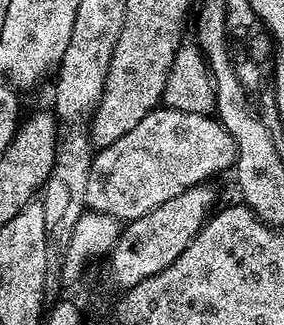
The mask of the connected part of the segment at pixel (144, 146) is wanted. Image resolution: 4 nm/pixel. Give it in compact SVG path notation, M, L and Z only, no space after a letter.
M159 107L144 115L128 135L93 154L86 208L110 215L119 223L135 221L160 203L176 199L180 191L209 182L225 169L227 172L237 158L236 143L217 116Z

